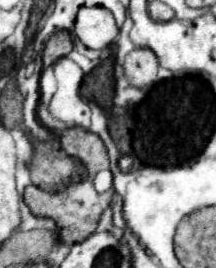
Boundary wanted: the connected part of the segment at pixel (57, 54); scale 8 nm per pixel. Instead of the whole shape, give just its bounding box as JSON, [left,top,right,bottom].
[43,31,73,67]

